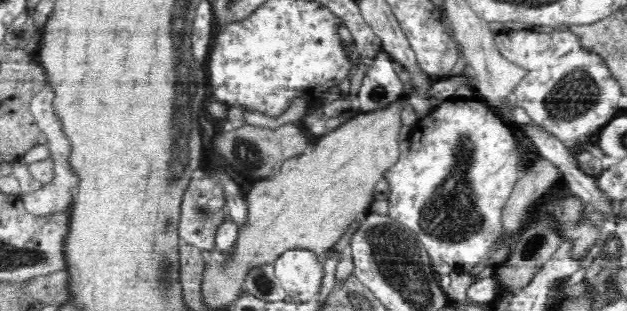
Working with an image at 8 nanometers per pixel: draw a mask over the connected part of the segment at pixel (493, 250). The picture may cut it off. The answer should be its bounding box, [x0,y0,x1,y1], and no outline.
[383,98,521,274]

